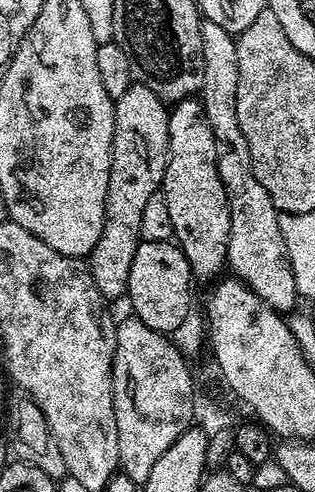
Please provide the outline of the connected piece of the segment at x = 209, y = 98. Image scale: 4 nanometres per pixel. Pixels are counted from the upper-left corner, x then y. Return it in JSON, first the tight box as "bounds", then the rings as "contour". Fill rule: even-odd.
{"bounds":[200,21,299,312],"contour":[[[200,21],[203,41],[203,88],[201,101],[203,115],[213,128],[217,144],[217,172],[225,184],[227,201],[231,203],[227,266],[230,273],[243,282],[269,308],[280,312],[296,309],[299,293],[293,280],[293,268],[281,236],[280,211],[276,210],[269,192],[261,188],[261,180],[253,172],[253,160],[237,124],[237,48],[235,38],[221,24]]]}

